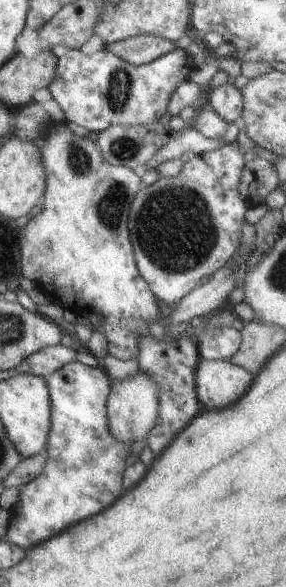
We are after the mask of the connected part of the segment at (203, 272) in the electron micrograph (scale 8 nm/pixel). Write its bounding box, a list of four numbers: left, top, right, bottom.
[127,140,249,306]

